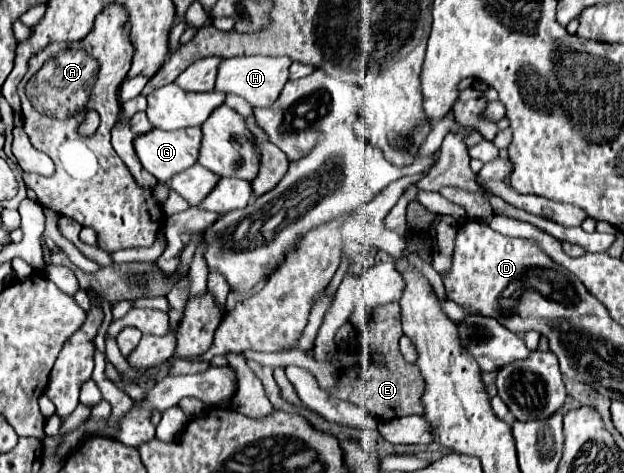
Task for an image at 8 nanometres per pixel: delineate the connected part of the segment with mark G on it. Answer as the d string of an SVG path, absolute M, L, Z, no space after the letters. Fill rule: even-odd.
M182 128L182 130L150 130L148 134L142 134L134 140L136 154L142 162L142 166L158 178L158 182L170 182L174 174L180 174L182 170L188 170L190 166L196 164L198 152L200 152L200 140L202 140L202 130L200 128Z

